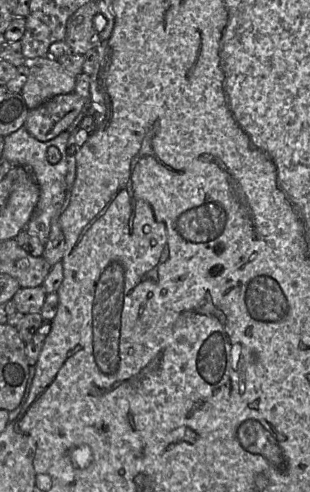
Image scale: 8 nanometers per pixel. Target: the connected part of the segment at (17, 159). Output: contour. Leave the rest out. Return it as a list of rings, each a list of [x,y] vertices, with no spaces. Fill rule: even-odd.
[[[22,126],[4,138],[2,158],[8,160],[13,166],[24,167],[31,173],[40,188],[38,203],[25,231],[31,236],[36,236],[43,245],[48,240],[51,219],[61,209],[66,197],[66,174],[68,172],[66,148],[69,135],[68,131],[63,131],[54,139],[42,142],[30,135]],[[50,147],[56,147],[60,152],[61,158],[56,164],[51,164],[47,160],[47,150]]]

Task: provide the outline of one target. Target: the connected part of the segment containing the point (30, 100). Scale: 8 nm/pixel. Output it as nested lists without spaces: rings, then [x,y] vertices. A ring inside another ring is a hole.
[[[51,55],[26,59],[25,64],[29,74],[21,94],[29,110],[54,96],[74,92],[76,76],[68,73]]]

